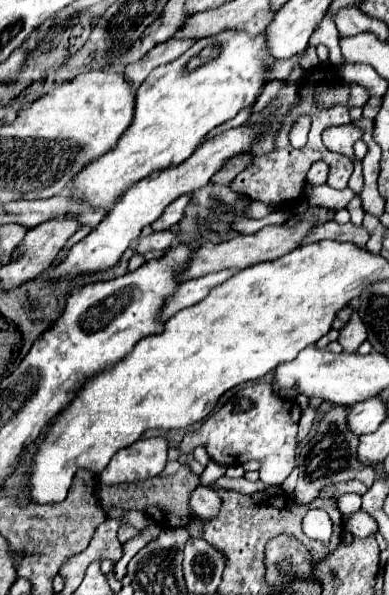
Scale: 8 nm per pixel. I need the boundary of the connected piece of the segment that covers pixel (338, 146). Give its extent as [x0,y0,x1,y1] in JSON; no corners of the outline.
[323,123,363,161]

